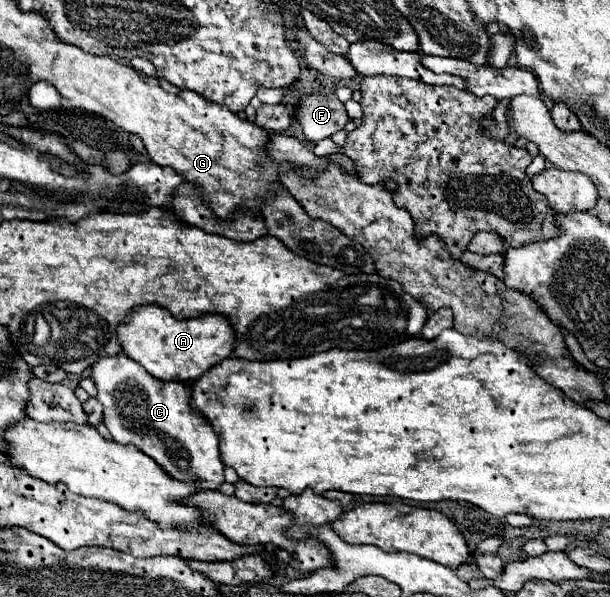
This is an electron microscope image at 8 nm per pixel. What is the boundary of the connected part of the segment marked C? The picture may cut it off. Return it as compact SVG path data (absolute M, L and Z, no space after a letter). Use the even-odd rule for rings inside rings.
M119 354L113 358L111 356L101 358L91 368L91 374L97 386L97 400L103 404L103 422L109 428L115 442L137 446L143 454L153 458L175 480L181 480L187 484L199 482L201 490L219 490L219 486L225 482L223 478L225 466L219 458L219 438L213 432L211 424L207 424L207 420L201 418L201 414L191 408L189 404L191 388L183 386L181 382L161 382L153 378L141 364L127 358L125 354Z

